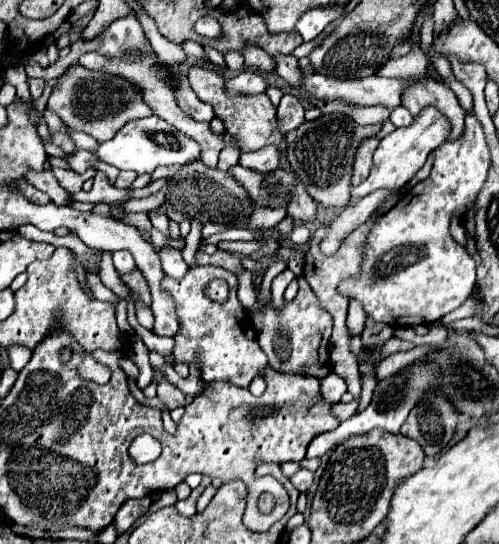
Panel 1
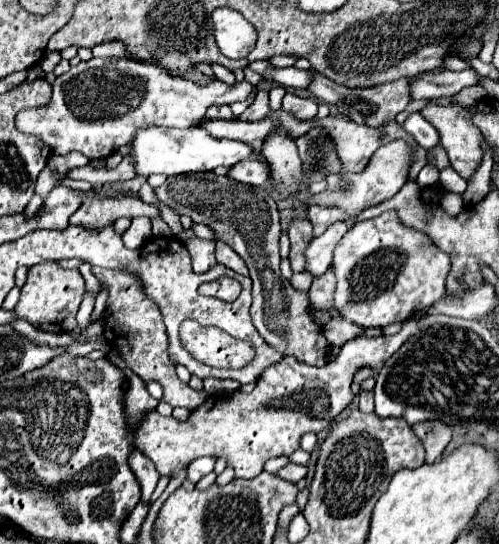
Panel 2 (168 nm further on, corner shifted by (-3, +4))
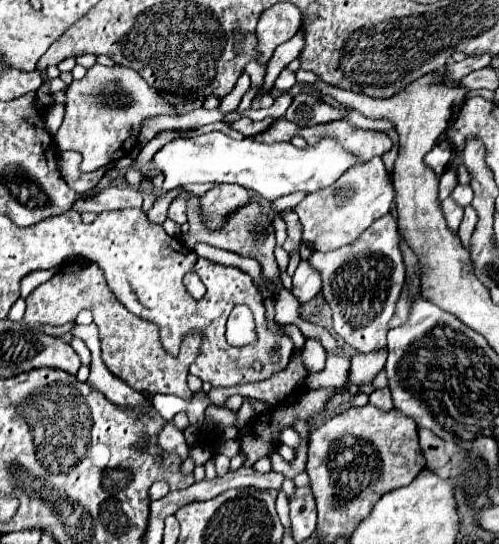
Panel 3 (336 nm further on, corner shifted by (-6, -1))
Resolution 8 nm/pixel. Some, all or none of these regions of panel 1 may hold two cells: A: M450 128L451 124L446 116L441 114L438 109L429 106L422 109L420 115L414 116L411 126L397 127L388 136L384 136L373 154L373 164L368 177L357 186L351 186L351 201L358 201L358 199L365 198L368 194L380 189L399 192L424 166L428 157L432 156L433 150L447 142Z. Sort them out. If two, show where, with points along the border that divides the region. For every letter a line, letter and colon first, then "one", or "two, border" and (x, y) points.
A: one

